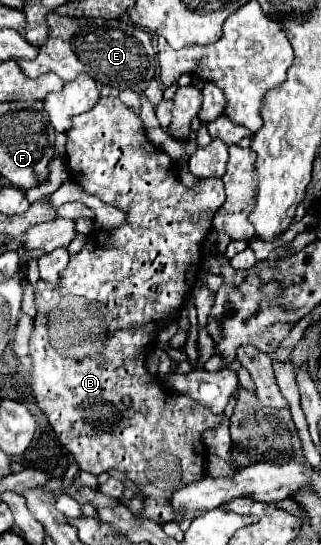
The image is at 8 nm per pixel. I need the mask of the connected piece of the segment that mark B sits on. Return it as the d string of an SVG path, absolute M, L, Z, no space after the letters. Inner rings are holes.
M102 97L94 109L90 109L84 115L76 115L72 119L72 123L74 123L74 127L68 131L68 145L66 145L66 159L68 159L68 165L70 165L70 173L78 173L76 181L88 193L100 197L108 205L114 205L114 207L126 211L128 219L126 219L126 223L120 229L100 231L100 233L90 235L86 245L84 245L84 249L80 253L72 255L68 267L60 273L60 285L58 287L40 283L40 287L36 289L36 309L38 309L38 315L34 319L34 331L32 331L32 337L30 337L30 353L32 353L32 361L34 361L32 391L34 391L34 397L38 401L38 407L46 413L46 417L48 417L50 425L54 427L54 433L58 435L60 443L74 455L74 459L80 465L80 469L88 471L92 475L104 473L108 469L118 469L118 471L126 473L126 477L140 489L140 493L144 497L144 507L142 507L140 513L136 513L136 517L138 519L150 519L154 523L158 523L158 525L164 525L164 523L170 523L172 519L176 519L176 515L180 513L180 509L174 509L172 503L170 503L172 493L176 489L182 489L184 485L190 485L190 483L200 481L204 477L206 449L202 445L202 433L206 429L214 427L222 419L222 415L214 415L212 411L208 411L200 403L192 401L190 397L170 395L168 391L164 391L160 381L154 375L148 373L148 369L144 365L144 359L146 359L148 347L152 345L152 341L158 335L160 325L172 321L180 313L180 309L182 309L182 305L186 301L186 295L192 291L192 287L196 283L196 275L198 275L198 269L200 269L200 263L202 263L202 239L206 237L208 229L212 227L214 213L224 203L224 185L222 185L222 179L202 179L194 189L184 187L180 183L180 179L178 179L178 169L174 165L164 165L164 163L172 163L172 159L166 157L158 147L154 147L146 139L146 133L144 133L144 127L142 127L142 119L136 113L132 113L118 97ZM44 337L48 337L48 353L44 353ZM122 397L130 397L132 405L126 407L122 403Z

